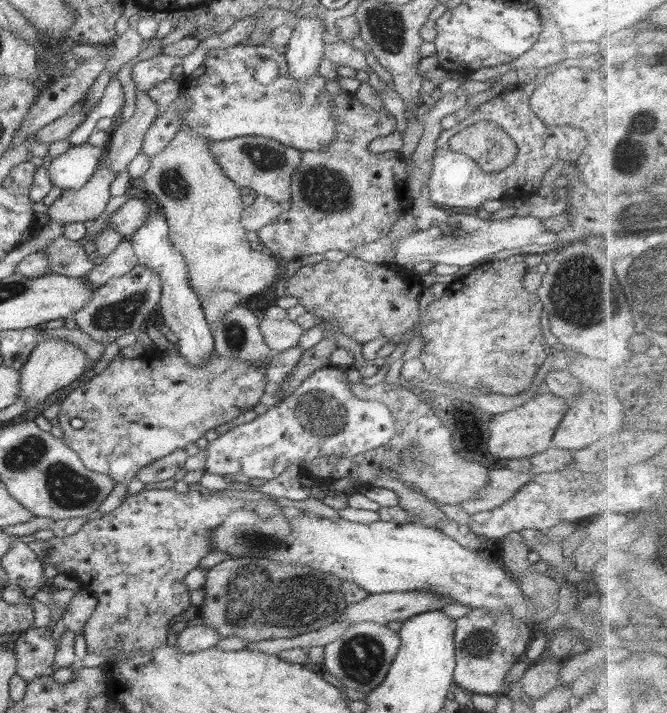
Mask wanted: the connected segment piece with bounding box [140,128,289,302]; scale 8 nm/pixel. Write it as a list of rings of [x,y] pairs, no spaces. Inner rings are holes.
[[[182,128],[160,154],[151,158],[148,172],[141,176],[140,183],[143,192],[150,194],[162,208],[169,226],[169,241],[183,256],[190,286],[201,302],[221,290],[235,292],[242,301],[252,300],[275,282],[289,260],[265,250],[255,251],[250,247],[251,242],[246,239],[247,230],[240,222],[242,209],[245,207],[241,199],[241,188],[225,176],[225,172],[218,166],[209,142],[210,140],[197,134],[191,134],[187,128]]]

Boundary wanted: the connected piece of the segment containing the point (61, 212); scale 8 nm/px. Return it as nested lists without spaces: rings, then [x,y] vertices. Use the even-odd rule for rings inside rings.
[[[105,150],[99,167],[84,187],[64,191],[60,198],[48,205],[45,214],[49,218],[49,224],[96,220],[106,210],[108,200],[112,197],[110,186],[115,177],[116,174],[111,171],[111,166],[107,166]]]

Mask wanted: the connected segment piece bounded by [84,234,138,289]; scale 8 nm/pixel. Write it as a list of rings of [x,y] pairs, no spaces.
[[[129,234],[124,236],[116,250],[109,254],[101,264],[94,267],[84,279],[87,279],[87,284],[92,288],[97,289],[112,278],[124,276],[137,263],[137,256],[133,252],[131,235]]]

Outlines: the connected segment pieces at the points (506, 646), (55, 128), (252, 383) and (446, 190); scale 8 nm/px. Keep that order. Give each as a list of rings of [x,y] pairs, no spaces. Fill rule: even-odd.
[[[471,609],[462,618],[455,620],[455,659],[456,666],[453,672],[453,682],[466,692],[483,695],[500,695],[507,691],[504,682],[506,673],[512,668],[513,664],[522,659],[528,643],[538,628],[530,626],[514,617],[502,613],[489,613],[486,609]]]
[[[84,95],[78,103],[67,110],[64,116],[48,123],[45,128],[41,128],[36,134],[36,143],[49,145],[52,142],[66,139],[71,132],[74,132],[84,122],[89,112],[90,110],[85,108]]]
[[[155,349],[154,351],[146,350],[142,357],[129,359],[122,355],[116,355],[111,362],[109,362],[107,368],[86,382],[84,386],[72,390],[65,400],[60,402],[60,413],[58,414],[58,422],[60,423],[60,428],[64,431],[63,442],[68,446],[68,448],[74,450],[79,455],[82,460],[84,467],[88,471],[93,471],[105,476],[110,477],[115,482],[122,482],[128,484],[144,467],[152,464],[152,462],[168,456],[175,452],[176,450],[184,450],[186,446],[196,443],[199,438],[203,438],[209,430],[216,429],[220,425],[225,425],[230,423],[233,419],[237,418],[240,414],[253,410],[255,406],[260,402],[264,390],[266,390],[266,369],[269,363],[269,358],[264,361],[259,362],[244,362],[243,360],[237,360],[236,358],[226,358],[225,356],[220,356],[215,354],[211,356],[205,364],[201,366],[193,366],[189,364],[187,359],[184,358],[177,352],[173,350],[172,352],[167,352],[163,354],[160,350]],[[73,418],[80,418],[84,421],[84,427],[80,430],[72,428],[70,421]]]
[[[533,80],[528,84],[520,84],[514,90],[493,96],[452,128],[444,128],[436,142],[437,150],[427,182],[430,204],[436,207],[479,209],[487,200],[500,201],[510,197],[516,200],[522,197],[522,194],[526,194],[526,191],[538,192],[544,173],[557,160],[572,160],[576,163],[589,145],[589,140],[582,129],[572,125],[548,126],[536,116],[530,106],[529,98],[537,85],[537,80]],[[478,121],[495,122],[506,134],[509,134],[518,147],[519,151],[511,164],[500,172],[486,173],[470,157],[456,153],[449,147],[451,136]]]

